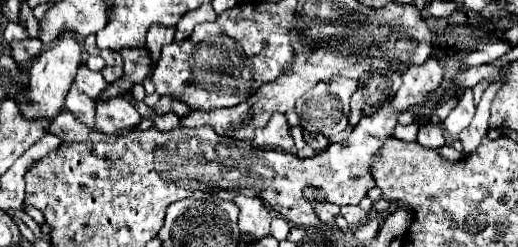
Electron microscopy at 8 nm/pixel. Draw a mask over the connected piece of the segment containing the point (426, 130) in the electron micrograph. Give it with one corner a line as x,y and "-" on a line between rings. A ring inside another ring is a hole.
423,125
417,133
417,141
423,147
437,149
437,147
445,145
445,135
443,135
443,129
439,125

